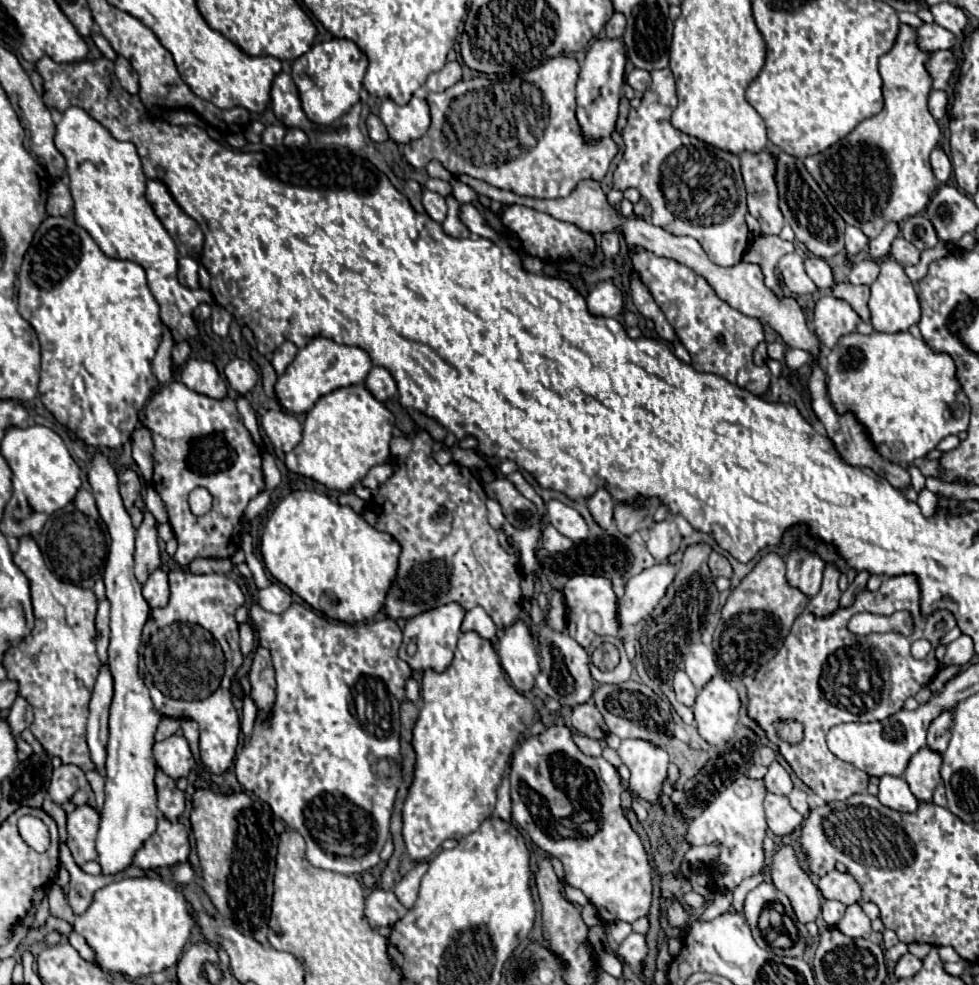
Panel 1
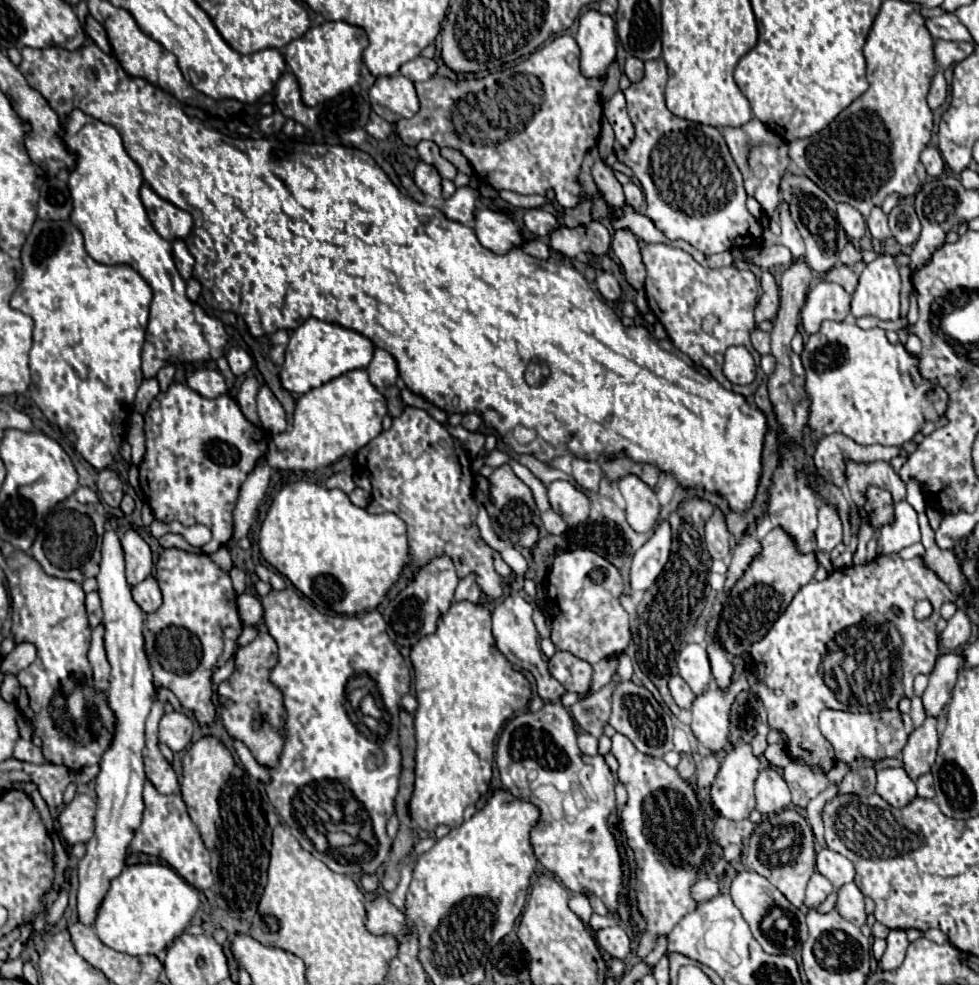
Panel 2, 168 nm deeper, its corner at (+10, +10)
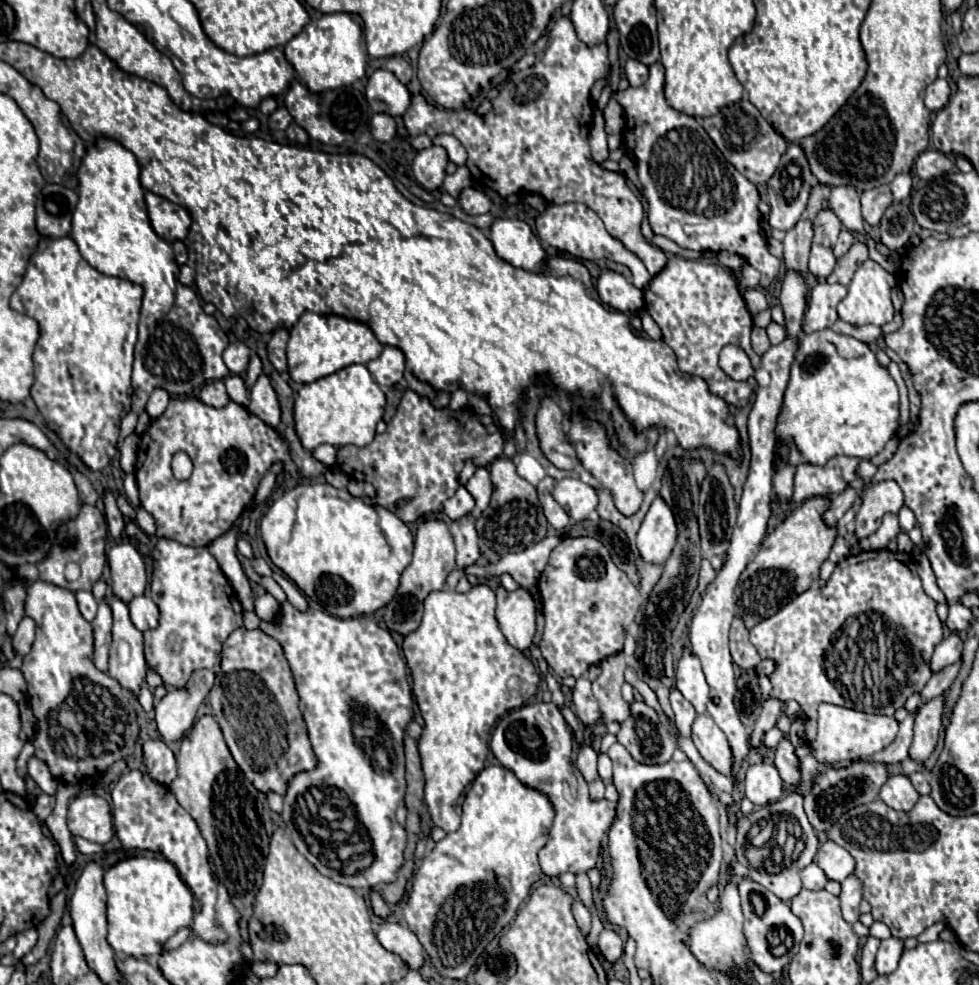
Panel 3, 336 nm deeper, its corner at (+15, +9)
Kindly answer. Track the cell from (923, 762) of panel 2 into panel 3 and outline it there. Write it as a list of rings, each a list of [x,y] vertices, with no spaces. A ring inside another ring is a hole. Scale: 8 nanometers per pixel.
[[[944,698],[930,700],[924,704],[914,722],[914,740],[910,746],[910,758],[918,764],[924,764],[928,756],[934,752],[934,746],[942,728],[942,706]]]

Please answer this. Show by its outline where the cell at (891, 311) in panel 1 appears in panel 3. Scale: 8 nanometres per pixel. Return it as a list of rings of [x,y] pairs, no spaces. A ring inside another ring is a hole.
[[[866,260],[858,266],[850,286],[848,286],[848,296],[838,304],[838,316],[844,322],[856,324],[856,326],[864,326],[864,324],[876,324],[882,326],[886,322],[892,322],[894,318],[894,308],[892,308],[892,300],[890,300],[890,292],[892,286],[896,284],[896,278],[892,272],[884,270],[880,264],[876,264],[874,260]]]

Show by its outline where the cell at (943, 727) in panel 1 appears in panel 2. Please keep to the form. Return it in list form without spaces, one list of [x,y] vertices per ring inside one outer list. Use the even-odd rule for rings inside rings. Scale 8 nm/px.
[[[949,651],[937,657],[935,669],[929,675],[929,685],[923,693],[923,705],[925,705],[927,715],[939,717],[943,707],[949,705],[951,689],[957,681],[959,667],[961,667],[961,655],[955,651]]]

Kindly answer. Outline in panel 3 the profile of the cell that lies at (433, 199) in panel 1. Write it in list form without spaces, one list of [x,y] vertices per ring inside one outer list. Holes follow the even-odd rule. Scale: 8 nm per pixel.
[[[430,146],[426,150],[420,150],[412,162],[416,182],[428,192],[436,192],[446,176],[446,164],[448,164],[448,156],[444,148]]]

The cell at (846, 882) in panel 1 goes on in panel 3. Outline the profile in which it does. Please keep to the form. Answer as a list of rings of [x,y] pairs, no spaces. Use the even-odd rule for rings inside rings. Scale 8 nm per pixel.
[[[830,840],[818,848],[814,862],[824,870],[824,874],[830,880],[836,880],[836,882],[842,882],[854,872],[854,858],[844,848],[840,848]]]

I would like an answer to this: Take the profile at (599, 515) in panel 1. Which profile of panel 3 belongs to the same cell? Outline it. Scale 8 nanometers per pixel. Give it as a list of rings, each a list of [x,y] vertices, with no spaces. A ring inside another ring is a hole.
[[[552,398],[542,400],[538,416],[536,416],[536,426],[538,426],[538,434],[540,434],[540,446],[546,454],[546,458],[554,466],[558,466],[562,470],[574,470],[576,466],[580,466],[574,446],[566,438],[564,414]]]

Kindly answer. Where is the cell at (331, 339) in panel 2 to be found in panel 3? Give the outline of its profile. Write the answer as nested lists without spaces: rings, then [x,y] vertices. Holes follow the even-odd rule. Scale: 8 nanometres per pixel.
[[[304,312],[290,330],[290,340],[286,348],[288,374],[298,384],[310,384],[350,364],[368,364],[380,352],[382,344],[376,340],[374,332],[366,324],[334,314],[318,316],[314,312]]]

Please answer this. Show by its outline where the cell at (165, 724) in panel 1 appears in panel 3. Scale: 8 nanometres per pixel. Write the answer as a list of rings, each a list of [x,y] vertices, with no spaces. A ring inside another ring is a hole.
[[[148,740],[142,744],[144,766],[150,778],[162,786],[168,786],[176,778],[176,760],[172,750],[164,742]]]

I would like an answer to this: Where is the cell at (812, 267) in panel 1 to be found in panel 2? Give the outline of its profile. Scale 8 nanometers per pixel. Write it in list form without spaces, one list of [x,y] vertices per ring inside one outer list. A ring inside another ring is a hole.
[[[781,201],[779,205],[779,221],[781,221],[781,237],[777,239],[781,245],[789,247],[789,251],[793,253],[793,257],[805,257],[805,245],[801,239],[801,233],[797,229],[797,225],[793,223],[793,219],[789,217],[789,207],[785,201]]]

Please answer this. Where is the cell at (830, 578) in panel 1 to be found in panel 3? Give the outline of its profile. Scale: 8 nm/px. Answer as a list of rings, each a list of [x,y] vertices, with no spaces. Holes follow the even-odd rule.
[[[848,488],[848,490],[840,492],[838,496],[834,496],[834,498],[830,500],[830,504],[828,504],[828,510],[822,514],[824,524],[826,524],[826,526],[836,526],[838,520],[846,514],[846,510],[854,504],[856,496],[858,496],[858,492],[856,492],[854,488]]]

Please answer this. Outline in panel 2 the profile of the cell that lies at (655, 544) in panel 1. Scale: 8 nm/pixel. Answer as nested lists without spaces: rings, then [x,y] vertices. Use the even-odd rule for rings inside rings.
[[[625,475],[617,481],[617,485],[623,499],[627,499],[627,523],[639,533],[653,529],[659,517],[659,501],[653,489],[647,483],[643,483],[637,475]]]

